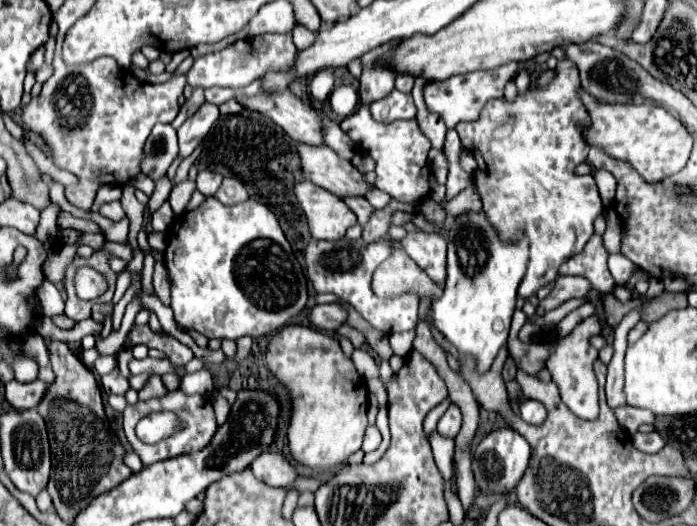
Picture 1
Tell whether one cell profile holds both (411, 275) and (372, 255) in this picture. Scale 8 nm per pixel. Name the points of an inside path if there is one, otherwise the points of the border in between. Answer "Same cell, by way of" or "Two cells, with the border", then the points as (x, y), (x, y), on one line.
Two cells, with the border (390, 241), (393, 248), (393, 253), (391, 254), (391, 257), (388, 260), (385, 260), (376, 269), (376, 272), (373, 274), (371, 286)

